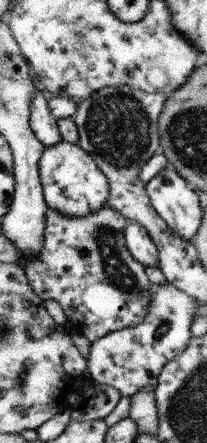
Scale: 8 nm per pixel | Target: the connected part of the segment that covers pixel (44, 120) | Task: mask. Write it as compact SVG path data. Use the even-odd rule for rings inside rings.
M36 94L31 104L32 129L35 131L35 135L43 141L46 149L63 141L59 132L58 121L56 117L52 116L52 112L48 108L47 99L48 95Z

